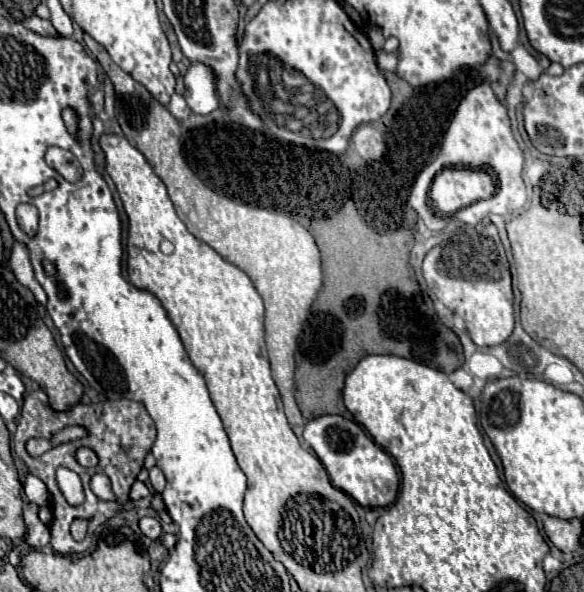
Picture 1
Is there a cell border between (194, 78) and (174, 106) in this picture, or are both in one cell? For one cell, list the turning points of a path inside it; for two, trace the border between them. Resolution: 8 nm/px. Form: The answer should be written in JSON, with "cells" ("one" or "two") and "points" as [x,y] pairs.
{"cells":"two","points":[[182,93],[185,98],[185,101],[187,102],[187,105],[189,106],[189,109],[191,109],[192,111],[193,116]]}

